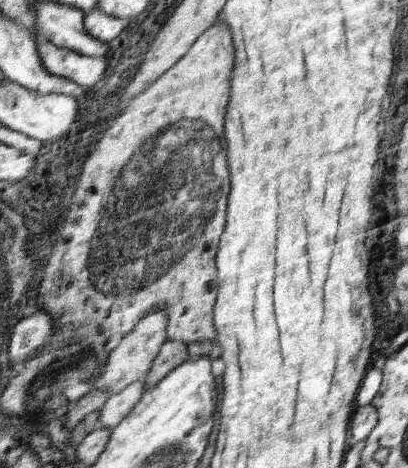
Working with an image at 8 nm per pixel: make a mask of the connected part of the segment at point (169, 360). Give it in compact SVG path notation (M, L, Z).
M167 340L156 353L152 366L144 377L145 389L153 387L174 368L189 360L188 344L181 340Z

